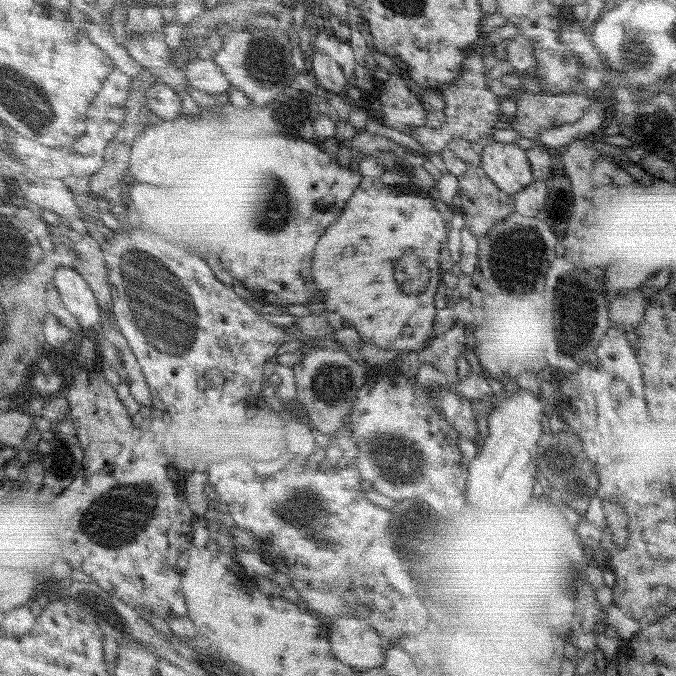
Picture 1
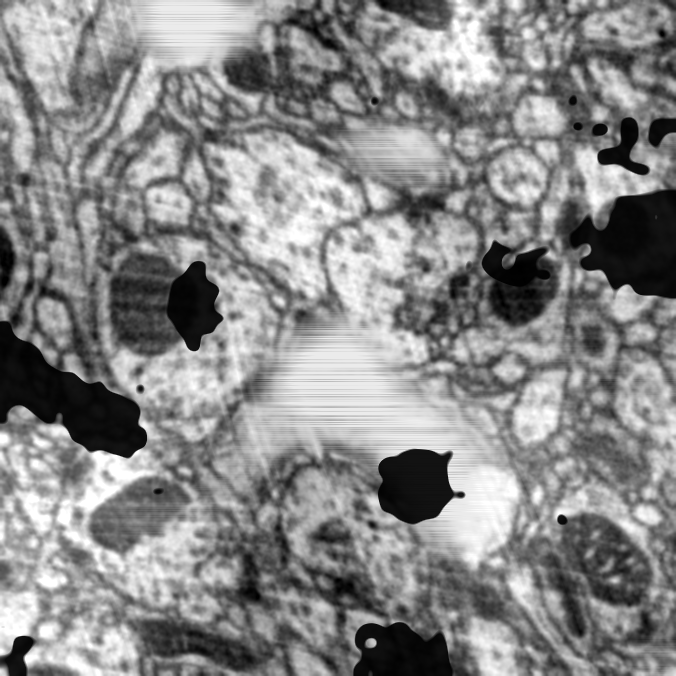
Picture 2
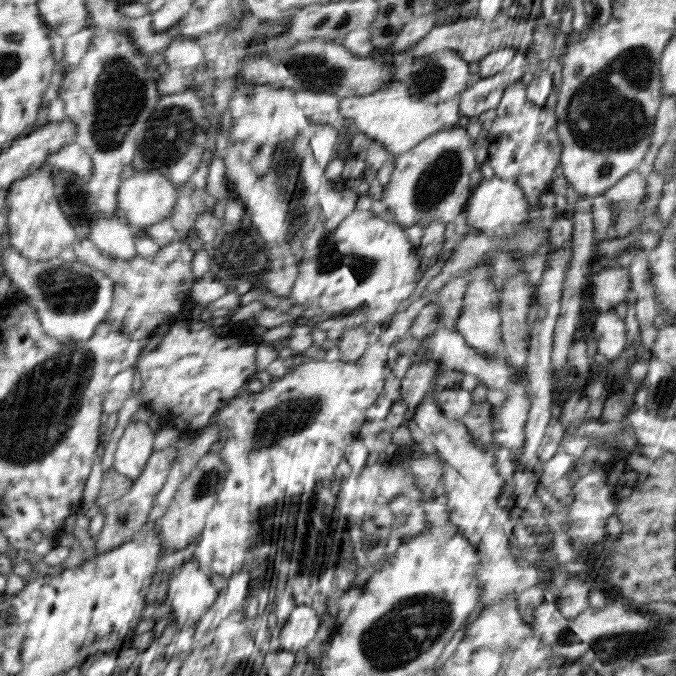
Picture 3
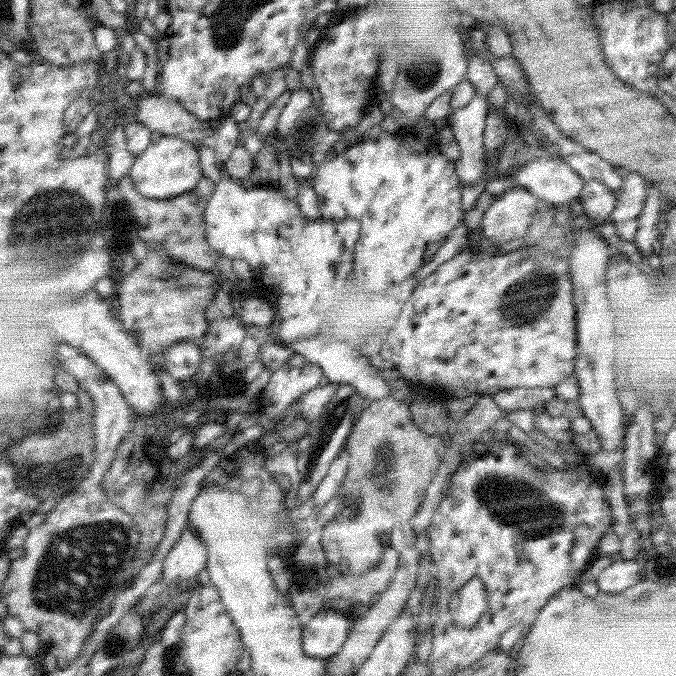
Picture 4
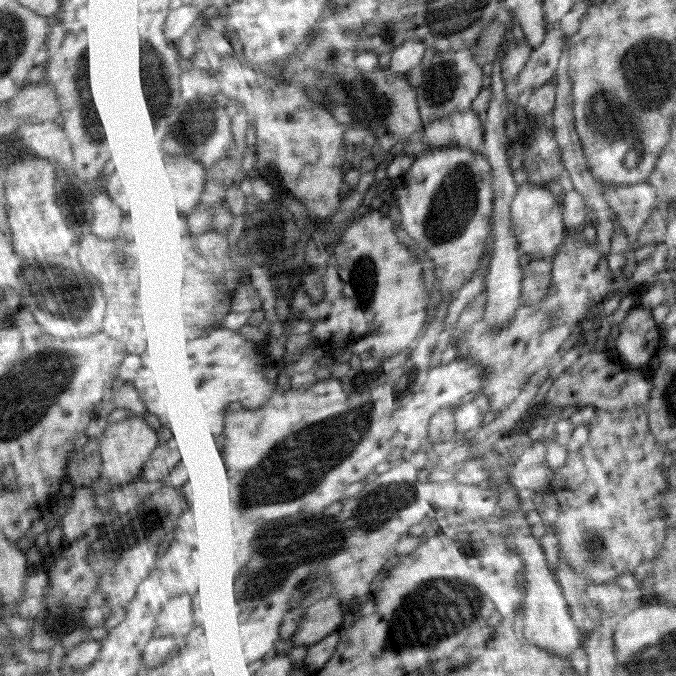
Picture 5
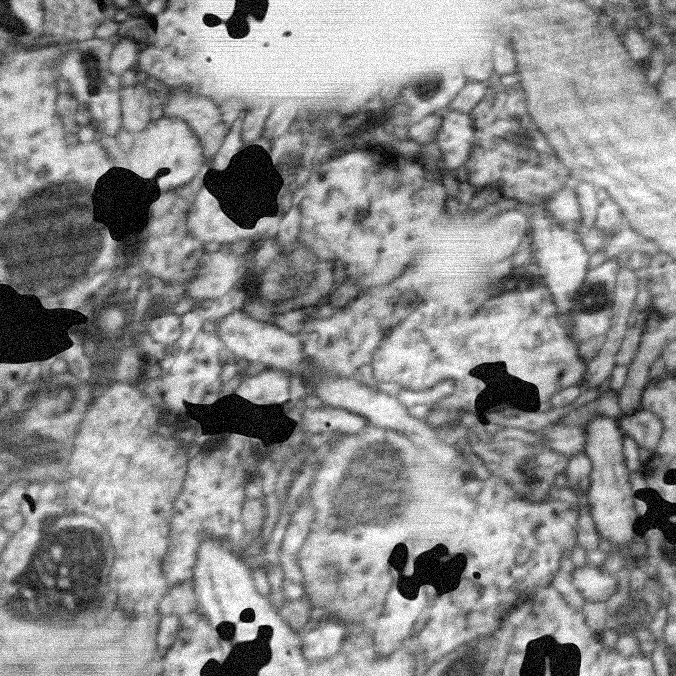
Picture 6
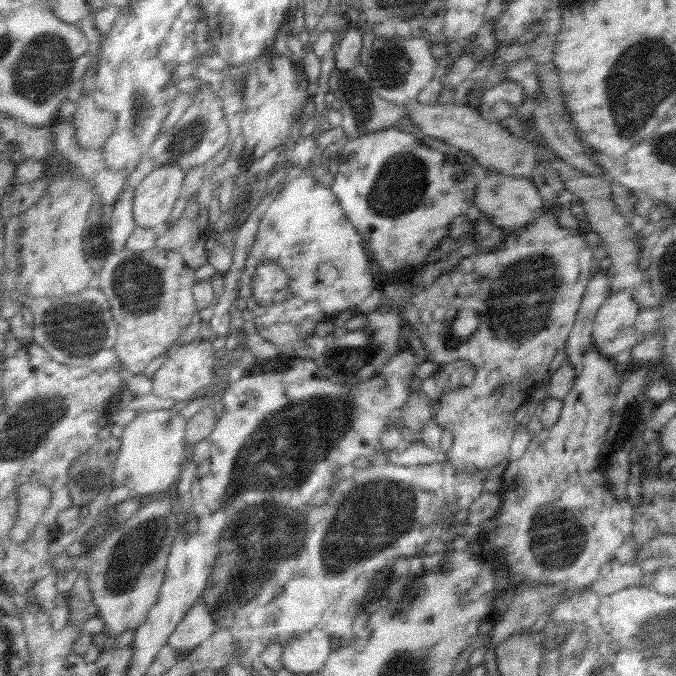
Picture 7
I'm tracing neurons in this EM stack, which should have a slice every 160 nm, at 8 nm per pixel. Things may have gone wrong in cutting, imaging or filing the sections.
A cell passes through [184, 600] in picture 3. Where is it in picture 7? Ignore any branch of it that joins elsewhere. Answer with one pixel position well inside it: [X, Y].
[198, 624]

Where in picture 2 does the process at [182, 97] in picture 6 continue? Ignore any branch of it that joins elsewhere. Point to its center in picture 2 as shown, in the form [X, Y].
[540, 116]

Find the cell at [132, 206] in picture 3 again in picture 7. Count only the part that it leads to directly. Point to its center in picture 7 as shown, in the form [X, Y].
[155, 197]

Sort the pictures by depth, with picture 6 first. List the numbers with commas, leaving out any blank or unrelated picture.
6, 4, 2, 1, 7, 5, 3

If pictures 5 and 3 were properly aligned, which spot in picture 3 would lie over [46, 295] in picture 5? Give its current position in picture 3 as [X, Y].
[48, 300]

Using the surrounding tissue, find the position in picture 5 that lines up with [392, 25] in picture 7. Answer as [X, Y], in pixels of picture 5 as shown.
[448, 37]

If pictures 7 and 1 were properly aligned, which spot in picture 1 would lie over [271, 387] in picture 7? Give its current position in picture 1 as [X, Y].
[411, 393]

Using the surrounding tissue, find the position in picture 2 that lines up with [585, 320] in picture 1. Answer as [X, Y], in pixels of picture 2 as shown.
[614, 329]

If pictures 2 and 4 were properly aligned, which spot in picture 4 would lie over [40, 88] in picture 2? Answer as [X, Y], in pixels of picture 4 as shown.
[637, 100]

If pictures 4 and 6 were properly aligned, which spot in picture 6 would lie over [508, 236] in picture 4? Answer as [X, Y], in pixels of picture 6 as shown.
[503, 251]

